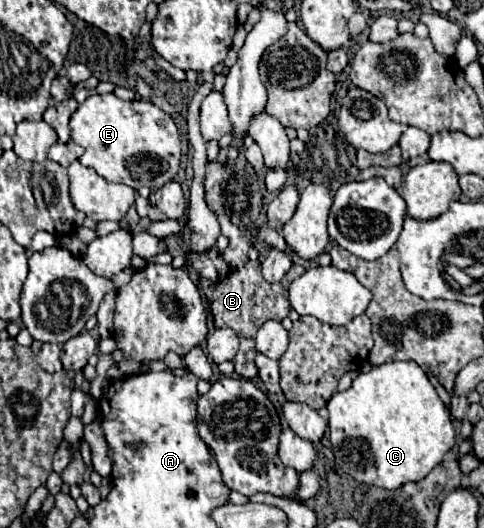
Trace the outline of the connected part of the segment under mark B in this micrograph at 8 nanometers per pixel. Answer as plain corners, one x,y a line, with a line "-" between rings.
248,260
240,270
230,270
224,278
218,278
216,282
212,282
208,278
200,278
200,288
206,294
210,312
214,316
214,324
216,326
228,326
228,328
236,330
236,334
240,338
238,354
232,360
236,372
242,378
254,378
258,374
256,366
254,366
254,358
258,354
258,350
254,346
254,338
256,338
258,328
266,320
272,320
272,318
282,320
282,318
286,318
288,312
290,312
290,308
286,308
286,310
278,308
278,300
280,298
276,298
276,294
272,290
272,284
268,284
264,280
262,270
260,270
260,262
250,262

